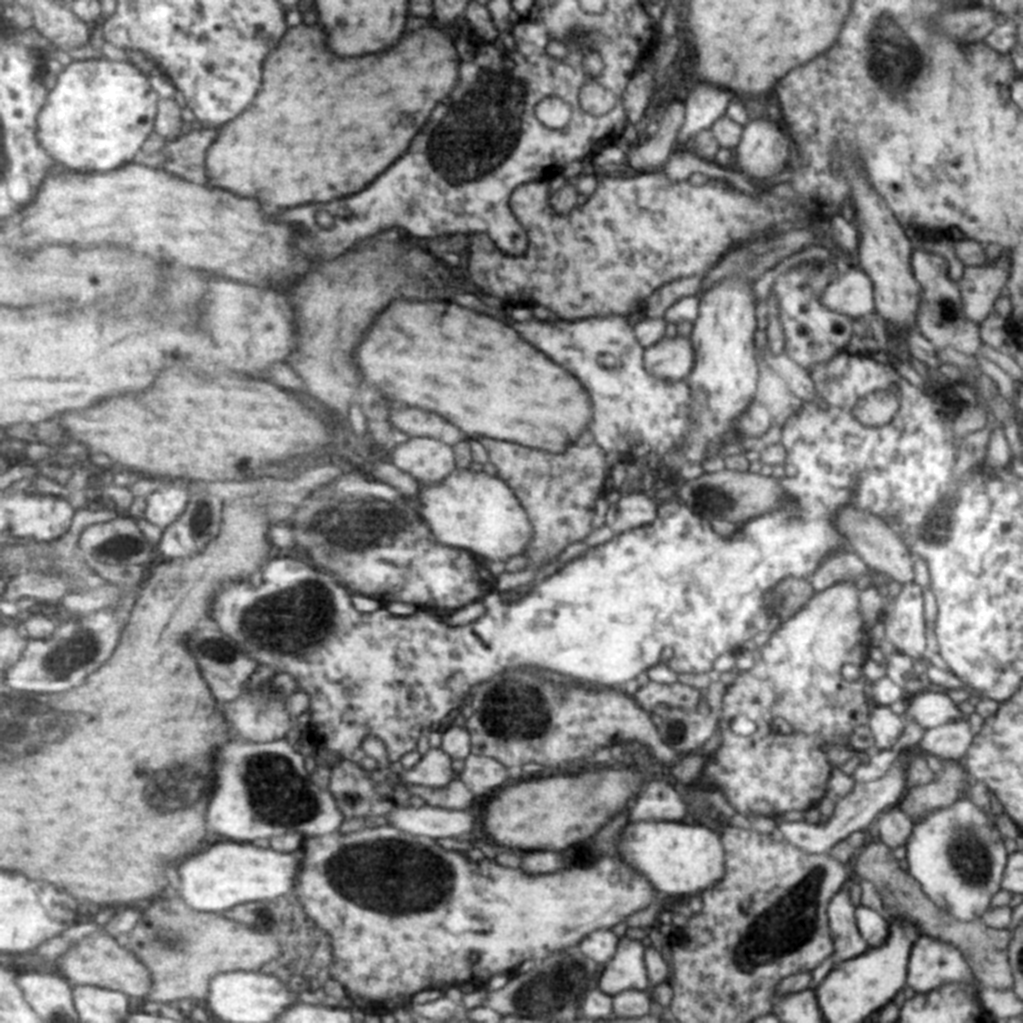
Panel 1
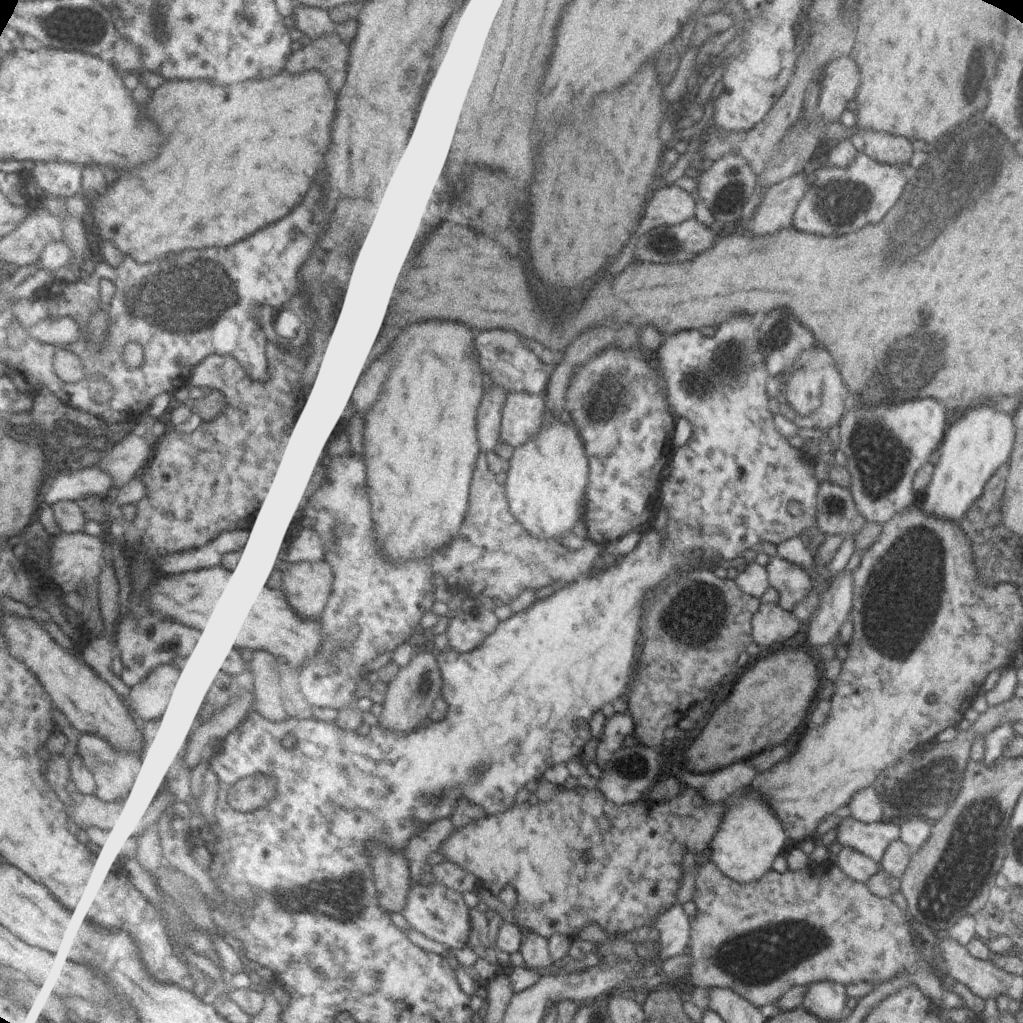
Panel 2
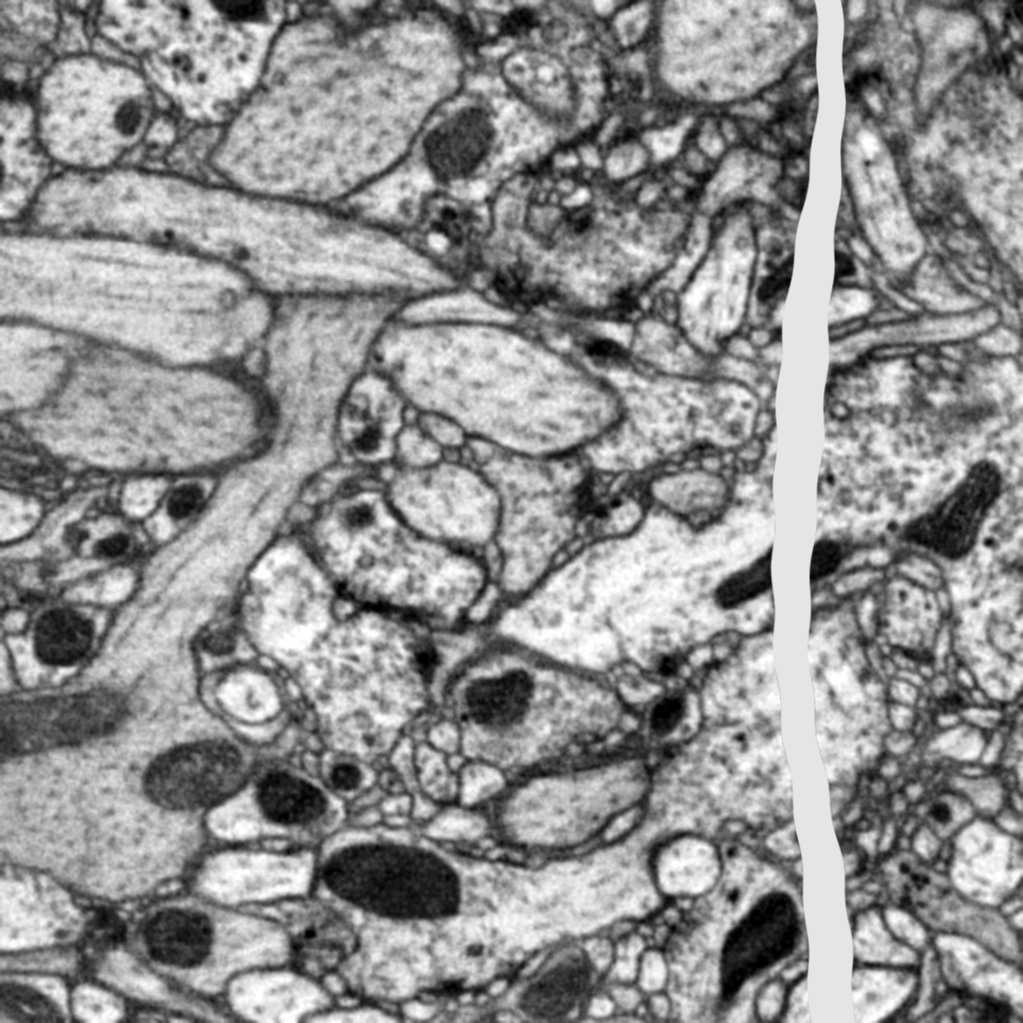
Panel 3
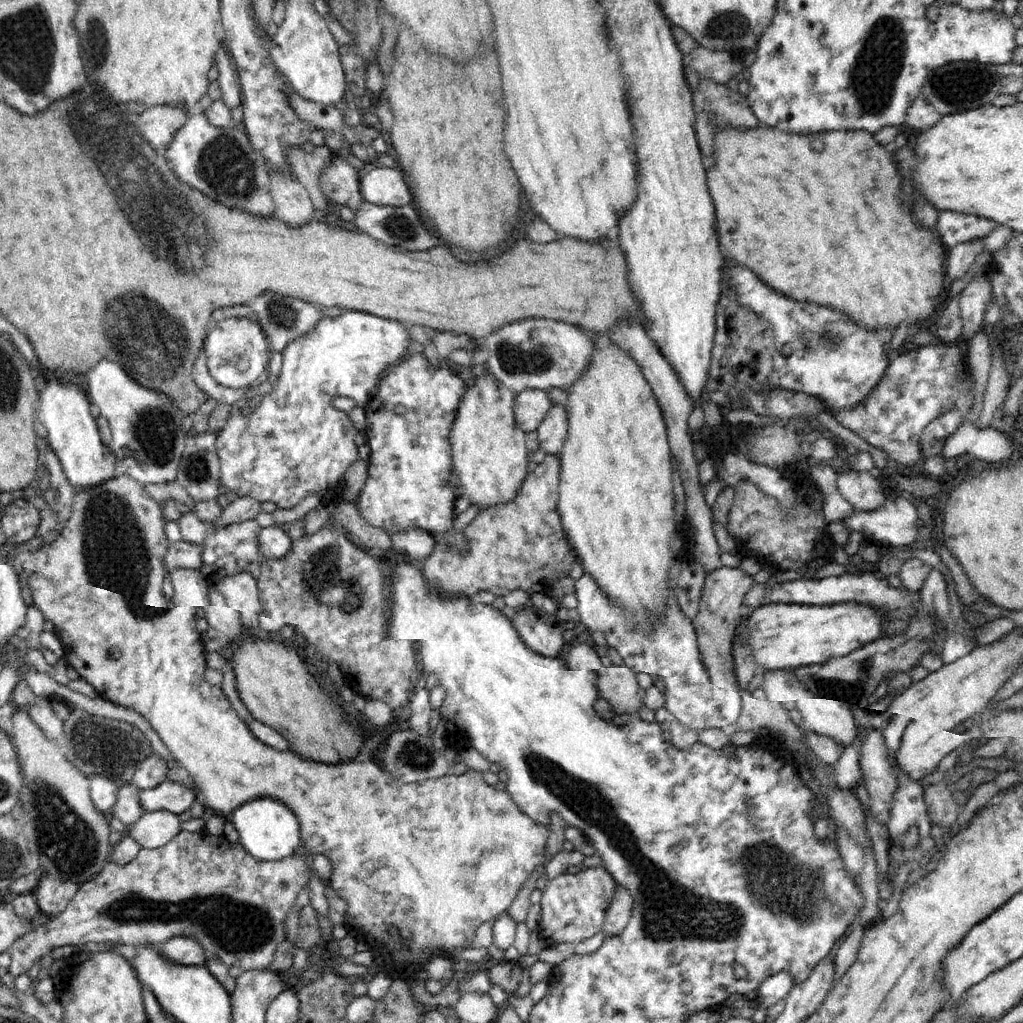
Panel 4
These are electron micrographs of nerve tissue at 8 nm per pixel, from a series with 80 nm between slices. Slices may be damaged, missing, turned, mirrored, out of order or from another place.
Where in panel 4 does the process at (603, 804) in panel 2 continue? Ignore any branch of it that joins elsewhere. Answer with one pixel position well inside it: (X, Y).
(438, 858)

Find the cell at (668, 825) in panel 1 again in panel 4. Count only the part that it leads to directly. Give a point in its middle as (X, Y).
(268, 832)

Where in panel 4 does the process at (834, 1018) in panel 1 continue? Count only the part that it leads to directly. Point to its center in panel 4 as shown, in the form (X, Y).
(189, 993)

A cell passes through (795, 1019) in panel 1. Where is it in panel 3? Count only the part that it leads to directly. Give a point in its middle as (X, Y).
(771, 1003)

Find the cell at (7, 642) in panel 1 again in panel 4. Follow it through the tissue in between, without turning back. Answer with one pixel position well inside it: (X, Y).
(157, 127)

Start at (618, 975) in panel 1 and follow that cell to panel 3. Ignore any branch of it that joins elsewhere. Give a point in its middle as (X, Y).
(626, 969)

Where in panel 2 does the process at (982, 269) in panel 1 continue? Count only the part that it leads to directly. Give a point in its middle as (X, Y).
(88, 810)

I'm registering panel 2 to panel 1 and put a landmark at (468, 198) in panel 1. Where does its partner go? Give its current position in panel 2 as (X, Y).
(242, 317)

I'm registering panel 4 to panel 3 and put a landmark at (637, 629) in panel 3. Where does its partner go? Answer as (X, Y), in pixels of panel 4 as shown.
(473, 694)

